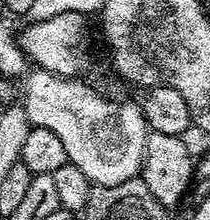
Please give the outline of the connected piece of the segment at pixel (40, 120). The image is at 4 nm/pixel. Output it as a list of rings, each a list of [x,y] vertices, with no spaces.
[[[42,70],[28,71],[21,97],[27,117],[34,127],[53,130],[61,138],[68,161],[78,166],[92,185],[117,186],[136,179],[143,170],[149,131],[142,107],[127,100],[110,100],[85,81]]]

